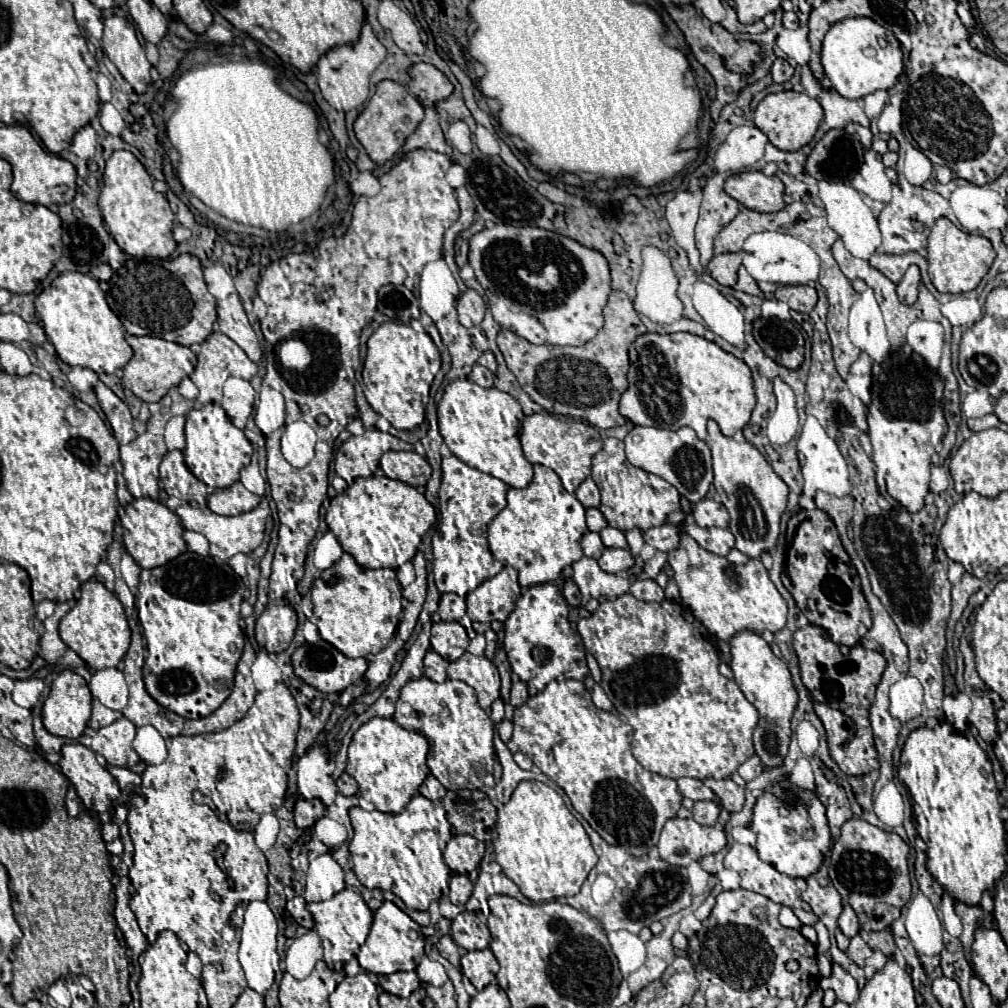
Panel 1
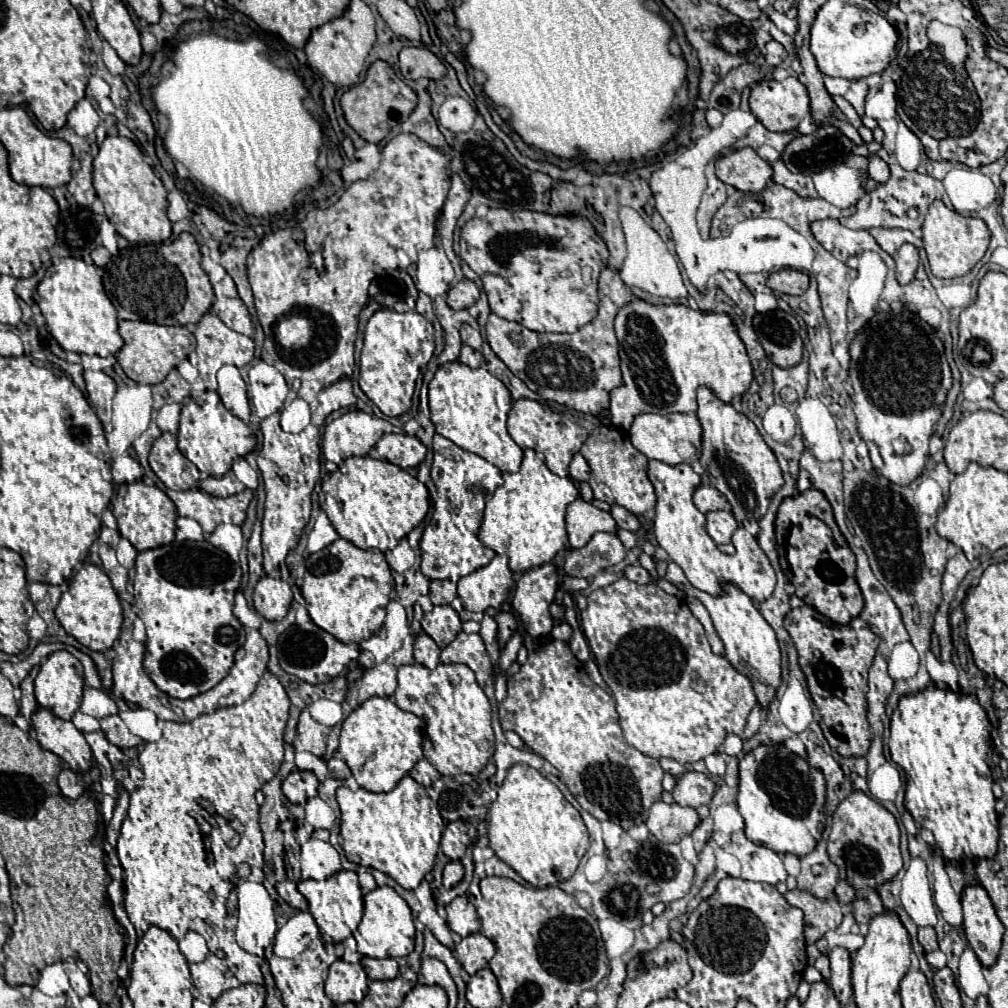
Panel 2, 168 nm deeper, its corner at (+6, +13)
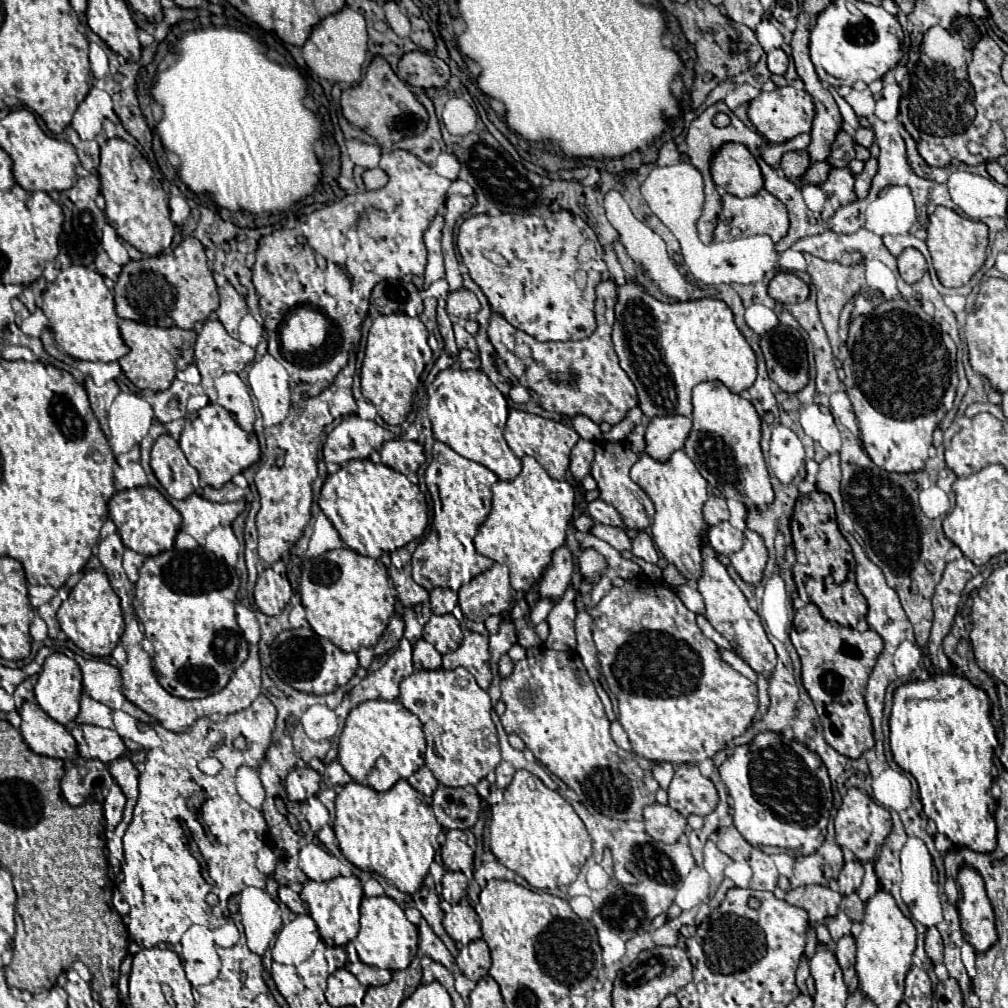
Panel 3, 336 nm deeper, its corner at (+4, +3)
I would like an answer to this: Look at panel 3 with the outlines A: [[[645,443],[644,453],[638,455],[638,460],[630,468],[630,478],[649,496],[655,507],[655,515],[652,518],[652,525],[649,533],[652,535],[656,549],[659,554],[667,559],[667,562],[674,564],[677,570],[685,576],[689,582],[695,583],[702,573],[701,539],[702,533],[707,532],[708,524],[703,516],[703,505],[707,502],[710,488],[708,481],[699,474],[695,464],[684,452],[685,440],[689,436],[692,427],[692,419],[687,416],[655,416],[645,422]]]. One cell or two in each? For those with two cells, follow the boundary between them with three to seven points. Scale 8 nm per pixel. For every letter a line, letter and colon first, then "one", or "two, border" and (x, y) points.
A: two, border (683, 449), (677, 449), (664, 460), (656, 459), (648, 453), (644, 453)

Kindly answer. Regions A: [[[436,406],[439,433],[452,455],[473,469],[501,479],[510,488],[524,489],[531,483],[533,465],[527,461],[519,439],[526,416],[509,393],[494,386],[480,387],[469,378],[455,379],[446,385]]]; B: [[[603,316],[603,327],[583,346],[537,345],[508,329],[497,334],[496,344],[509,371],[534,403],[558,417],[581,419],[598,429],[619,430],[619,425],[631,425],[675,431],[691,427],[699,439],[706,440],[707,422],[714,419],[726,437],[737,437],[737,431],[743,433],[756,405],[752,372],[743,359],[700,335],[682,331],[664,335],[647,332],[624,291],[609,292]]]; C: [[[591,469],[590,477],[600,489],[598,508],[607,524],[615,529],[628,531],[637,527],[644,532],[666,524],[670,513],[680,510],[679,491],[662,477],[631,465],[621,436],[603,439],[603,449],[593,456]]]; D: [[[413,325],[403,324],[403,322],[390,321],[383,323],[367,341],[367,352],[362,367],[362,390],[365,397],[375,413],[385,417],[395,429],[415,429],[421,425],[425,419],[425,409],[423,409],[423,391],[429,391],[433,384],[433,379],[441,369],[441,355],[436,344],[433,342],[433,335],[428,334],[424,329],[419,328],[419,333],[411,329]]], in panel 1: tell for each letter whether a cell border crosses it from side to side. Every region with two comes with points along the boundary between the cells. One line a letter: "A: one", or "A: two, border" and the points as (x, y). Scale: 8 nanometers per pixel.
A: one
B: two, border (646, 332), (642, 332), (627, 349), (627, 385), (618, 400), (618, 412), (629, 424)
C: one
D: one

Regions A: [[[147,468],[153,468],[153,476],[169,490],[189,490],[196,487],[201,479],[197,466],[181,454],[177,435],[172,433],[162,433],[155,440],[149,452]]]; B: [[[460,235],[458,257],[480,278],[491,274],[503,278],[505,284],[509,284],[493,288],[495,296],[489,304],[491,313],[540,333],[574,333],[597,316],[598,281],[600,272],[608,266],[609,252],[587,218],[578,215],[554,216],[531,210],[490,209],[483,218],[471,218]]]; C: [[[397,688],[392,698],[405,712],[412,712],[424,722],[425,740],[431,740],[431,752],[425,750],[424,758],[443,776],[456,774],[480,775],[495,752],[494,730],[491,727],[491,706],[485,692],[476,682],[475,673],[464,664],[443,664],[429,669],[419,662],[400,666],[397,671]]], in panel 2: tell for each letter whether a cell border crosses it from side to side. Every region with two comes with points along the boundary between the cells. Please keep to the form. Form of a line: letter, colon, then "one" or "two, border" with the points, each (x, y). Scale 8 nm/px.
A: one
B: one
C: one

